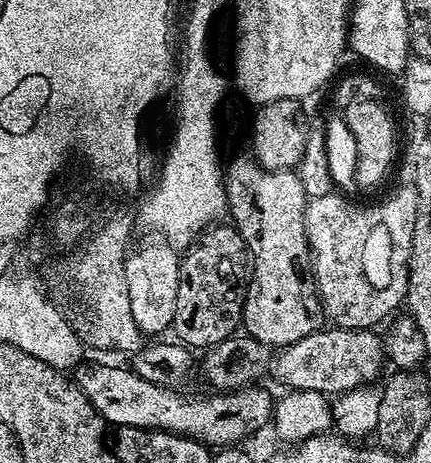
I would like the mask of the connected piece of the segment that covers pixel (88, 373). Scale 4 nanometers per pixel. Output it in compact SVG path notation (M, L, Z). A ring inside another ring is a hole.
M81 363L74 370L76 386L86 395L112 427L138 427L139 429L164 429L180 437L193 437L209 447L232 447L243 437L256 433L273 420L274 397L260 387L233 389L231 392L212 391L209 397L183 397L180 391L164 389L142 379L130 367L119 369L116 365Z

